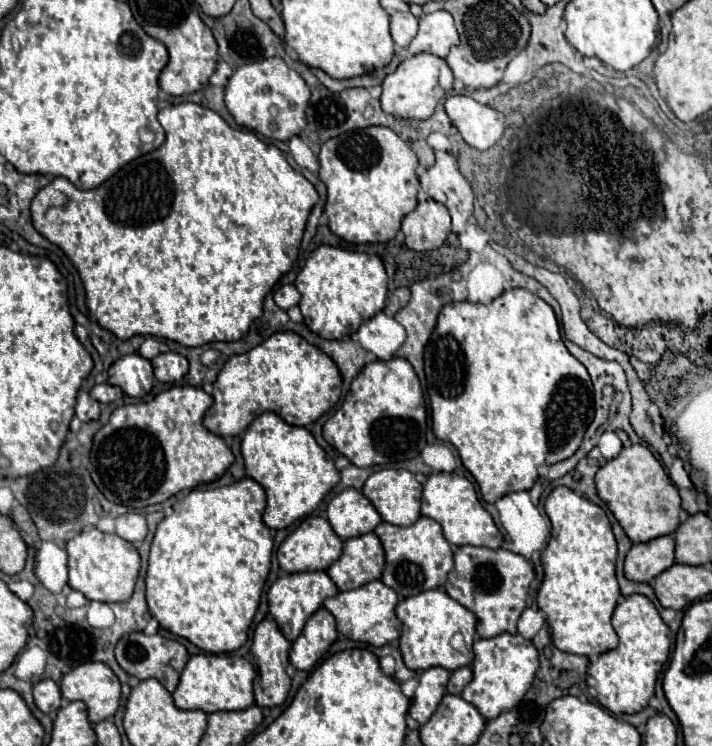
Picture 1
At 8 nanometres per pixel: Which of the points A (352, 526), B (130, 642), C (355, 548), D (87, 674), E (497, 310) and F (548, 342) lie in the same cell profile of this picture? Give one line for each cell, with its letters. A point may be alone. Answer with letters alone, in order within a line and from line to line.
A
B
C
D
E F

